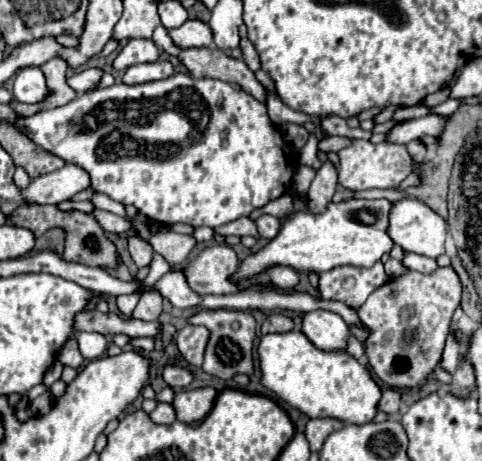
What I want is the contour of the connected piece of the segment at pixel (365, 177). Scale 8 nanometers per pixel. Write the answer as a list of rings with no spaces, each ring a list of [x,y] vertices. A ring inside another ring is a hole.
[[[352,140],[350,146],[338,150],[340,168],[338,168],[338,182],[350,190],[370,190],[370,188],[396,188],[410,172],[412,172],[412,158],[404,144],[372,144],[370,140]]]

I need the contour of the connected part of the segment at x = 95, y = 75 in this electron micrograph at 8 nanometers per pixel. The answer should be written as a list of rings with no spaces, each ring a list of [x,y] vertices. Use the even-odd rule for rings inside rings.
[[[88,68],[88,70],[84,70],[84,72],[78,72],[78,74],[70,76],[66,82],[68,82],[68,86],[70,86],[76,94],[84,94],[86,90],[94,90],[94,88],[96,88],[100,76],[102,76],[102,70],[98,70],[98,68]]]

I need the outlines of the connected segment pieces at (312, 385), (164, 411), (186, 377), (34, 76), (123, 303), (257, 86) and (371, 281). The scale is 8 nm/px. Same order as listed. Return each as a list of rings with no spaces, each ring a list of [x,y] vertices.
[[[290,330],[282,334],[264,334],[258,342],[258,362],[262,378],[260,382],[272,390],[278,398],[298,408],[308,418],[338,418],[344,424],[366,424],[376,416],[376,404],[382,396],[378,384],[372,380],[368,368],[364,368],[348,352],[324,352],[318,350],[300,330]]]
[[[158,404],[148,416],[154,424],[172,424],[176,420],[172,404]]]
[[[166,366],[164,372],[162,372],[162,378],[172,390],[188,388],[188,384],[192,382],[192,374],[186,368],[180,368],[180,366]]]
[[[28,66],[16,74],[12,96],[24,104],[38,104],[50,96],[44,74],[38,66]]]
[[[130,294],[130,296],[118,296],[118,308],[120,308],[120,312],[122,312],[124,316],[130,316],[130,314],[132,314],[132,310],[136,308],[138,300],[140,300],[140,294]]]
[[[158,26],[152,40],[162,52],[174,54],[182,60],[182,64],[190,70],[192,78],[216,78],[222,82],[238,84],[248,94],[256,96],[256,100],[264,102],[266,90],[264,86],[254,78],[254,72],[244,64],[244,60],[230,58],[226,52],[218,50],[216,46],[210,48],[172,48],[172,40],[168,40],[168,30],[164,26]]]
[[[376,262],[372,268],[356,266],[338,266],[334,270],[320,274],[318,290],[324,300],[338,300],[346,306],[360,306],[364,300],[388,280],[382,262]]]

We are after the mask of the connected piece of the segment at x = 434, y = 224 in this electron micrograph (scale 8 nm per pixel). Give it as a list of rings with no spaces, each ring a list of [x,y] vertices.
[[[402,198],[392,202],[392,210],[388,214],[388,236],[394,244],[402,246],[402,250],[424,254],[430,258],[438,258],[444,254],[444,242],[446,242],[446,220],[436,216],[426,204],[414,198]]]

